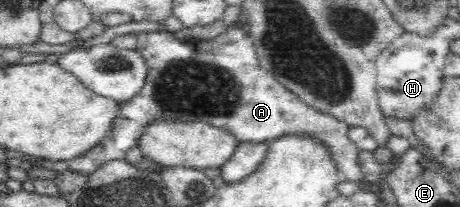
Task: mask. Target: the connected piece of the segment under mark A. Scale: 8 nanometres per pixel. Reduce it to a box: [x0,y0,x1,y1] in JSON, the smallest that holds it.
[68,24,362,183]

